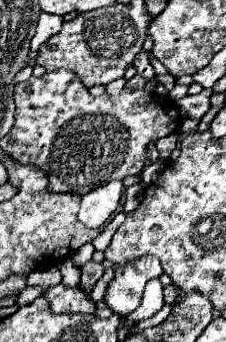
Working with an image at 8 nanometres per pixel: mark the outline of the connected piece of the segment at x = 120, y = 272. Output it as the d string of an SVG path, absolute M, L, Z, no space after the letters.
M146 255L142 259L134 259L134 263L116 263L112 265L114 279L106 285L104 291L104 303L120 315L128 315L134 309L138 309L146 281L152 277L162 275L160 261L152 255Z

